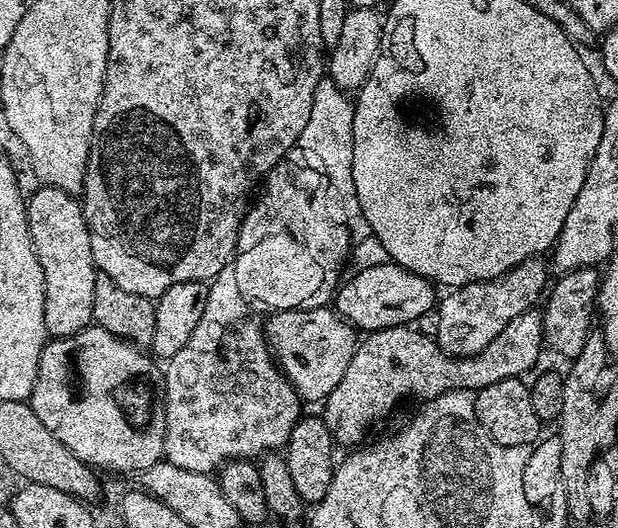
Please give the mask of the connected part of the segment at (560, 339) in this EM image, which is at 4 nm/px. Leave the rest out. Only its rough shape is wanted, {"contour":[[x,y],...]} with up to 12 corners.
{"contour":[[598,267],[562,273],[542,305],[543,343],[567,362],[597,316]]}

